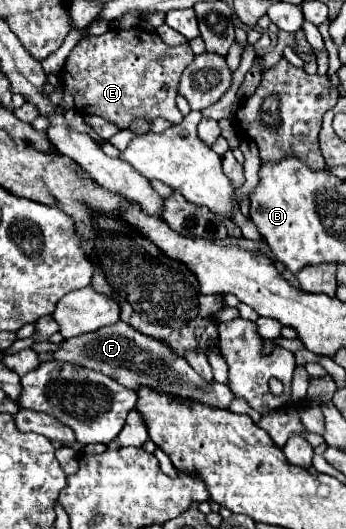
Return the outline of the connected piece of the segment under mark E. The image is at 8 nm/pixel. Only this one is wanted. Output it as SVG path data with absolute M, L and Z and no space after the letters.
M143 27L109 29L99 37L83 39L69 53L61 77L81 115L99 115L121 129L127 129L139 117L163 117L175 125L183 119L175 107L179 77L193 59L189 43L169 47L157 33L147 33Z

